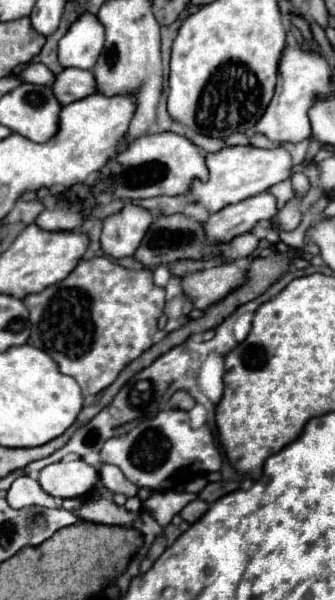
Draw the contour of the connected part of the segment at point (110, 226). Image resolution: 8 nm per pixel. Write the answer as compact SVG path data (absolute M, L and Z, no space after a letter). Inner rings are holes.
M125 204L117 214L105 218L105 230L101 234L101 246L105 254L113 258L131 256L137 244L143 240L153 214L139 204Z

